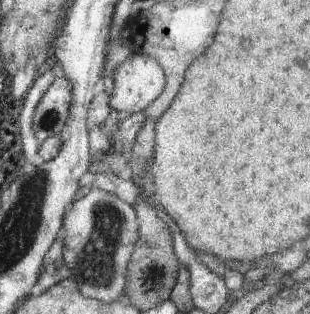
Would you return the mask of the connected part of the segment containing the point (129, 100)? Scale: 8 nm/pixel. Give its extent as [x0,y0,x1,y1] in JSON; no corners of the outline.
[108,51,165,114]

